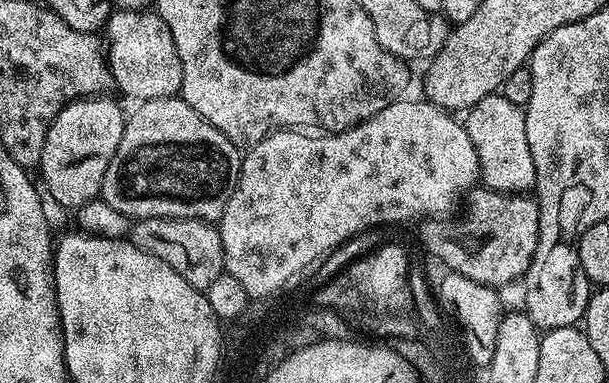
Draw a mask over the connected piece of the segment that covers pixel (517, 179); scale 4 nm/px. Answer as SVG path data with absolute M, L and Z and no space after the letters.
M500 95L480 99L465 114L464 124L468 139L476 149L480 181L485 188L497 189L507 195L522 195L533 190L536 167L532 163L532 151L528 147L526 114L523 106L508 103Z

